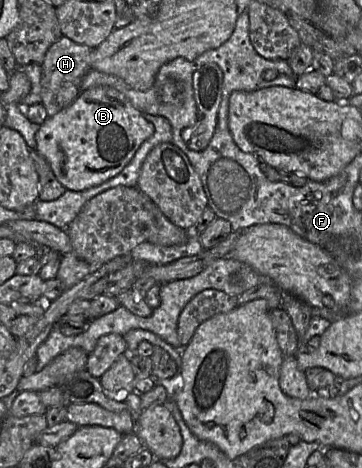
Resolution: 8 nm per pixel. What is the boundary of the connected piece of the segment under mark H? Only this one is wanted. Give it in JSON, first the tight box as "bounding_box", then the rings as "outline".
{"bounding_box":[41,36,93,117],"outline":[[[62,36],[47,50],[43,62],[41,76],[41,104],[49,117],[69,106],[81,93],[81,82],[91,70],[91,54],[93,49],[77,44],[66,36]]]}

